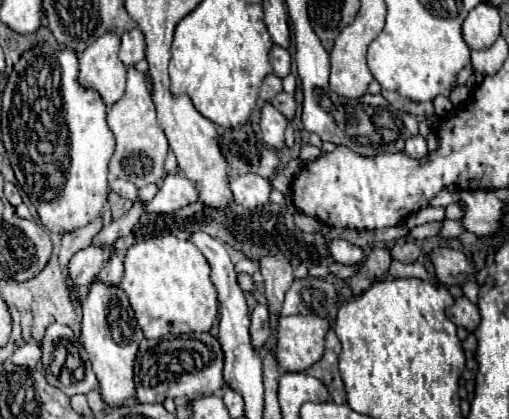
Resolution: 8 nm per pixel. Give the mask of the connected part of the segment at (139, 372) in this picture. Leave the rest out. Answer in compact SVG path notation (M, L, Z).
M210 333L188 335L164 335L160 339L142 339L140 351L134 363L134 383L138 403L162 403L166 397L196 399L200 395L212 395L226 387L222 379L222 349Z

